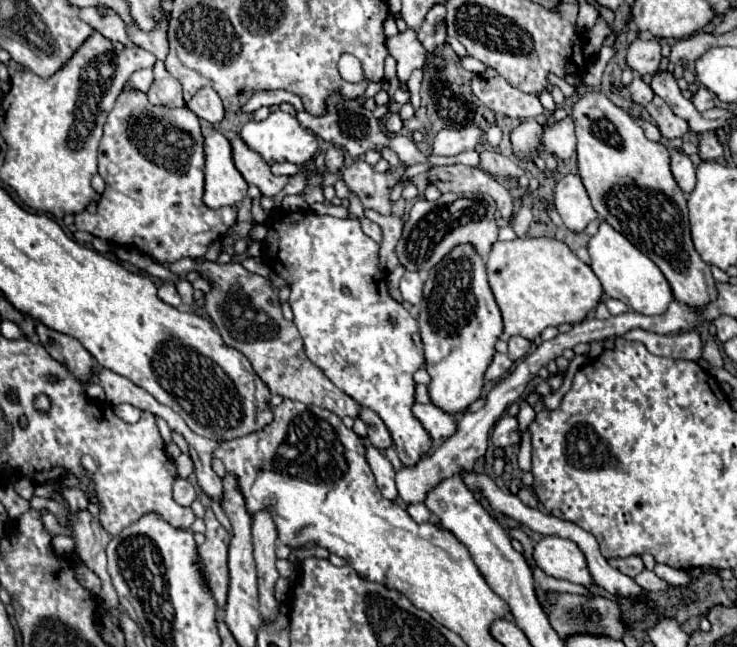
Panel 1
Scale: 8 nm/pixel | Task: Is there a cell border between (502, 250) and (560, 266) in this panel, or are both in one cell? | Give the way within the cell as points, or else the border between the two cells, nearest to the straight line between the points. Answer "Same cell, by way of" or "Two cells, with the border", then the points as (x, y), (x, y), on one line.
Same cell, by way of (510, 246)

